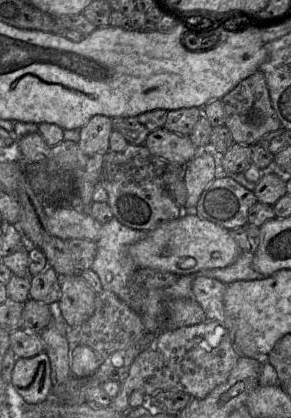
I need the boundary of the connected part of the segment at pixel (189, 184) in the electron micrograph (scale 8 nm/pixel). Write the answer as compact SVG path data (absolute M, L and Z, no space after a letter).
M200 149L199 153L185 166L183 182L187 199L183 213L194 211L204 189L217 177L231 176L222 172L221 156L210 149Z

